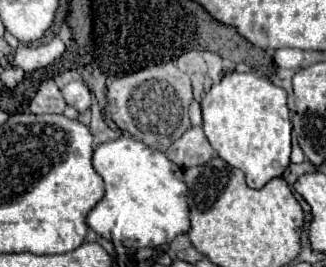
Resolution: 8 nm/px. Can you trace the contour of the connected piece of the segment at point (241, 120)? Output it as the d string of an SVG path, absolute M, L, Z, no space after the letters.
M226 73L218 85L202 99L204 133L214 151L232 167L246 173L246 183L252 189L264 187L270 179L280 177L290 165L292 123L286 105L286 91L270 79L248 73Z

